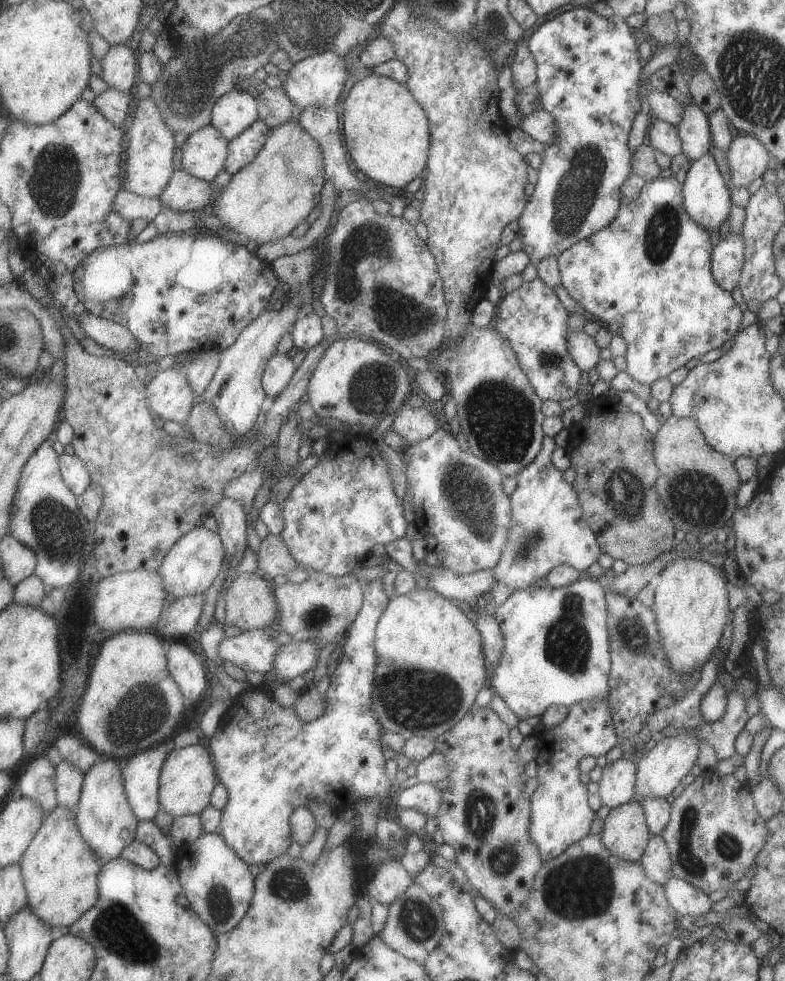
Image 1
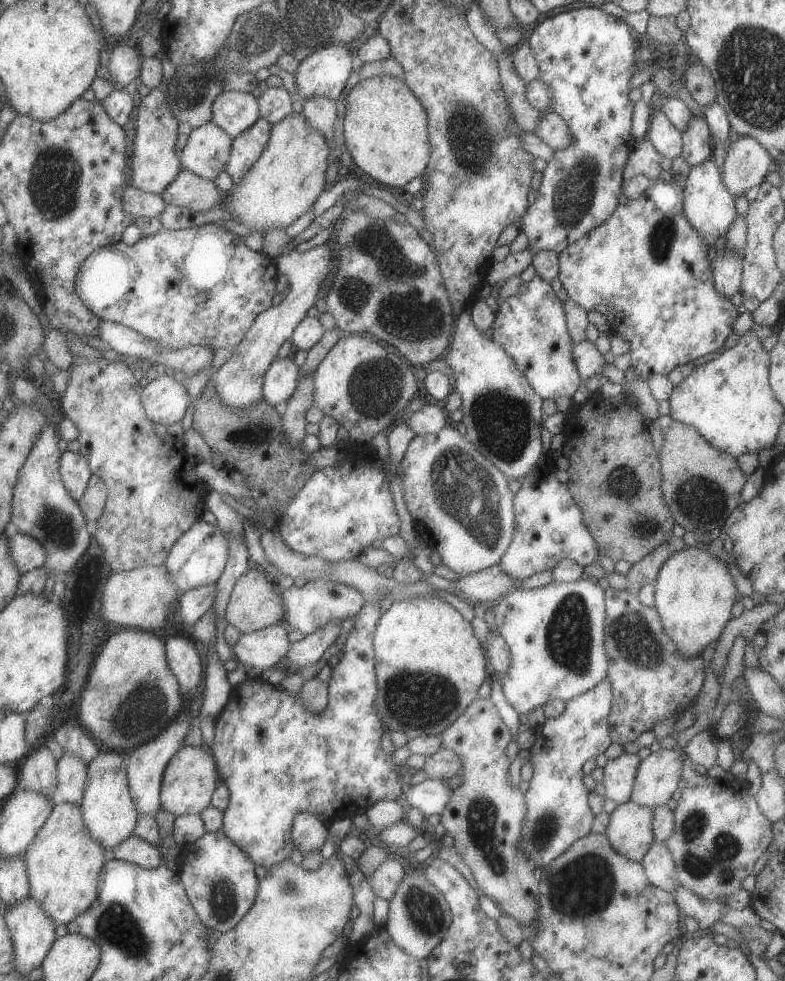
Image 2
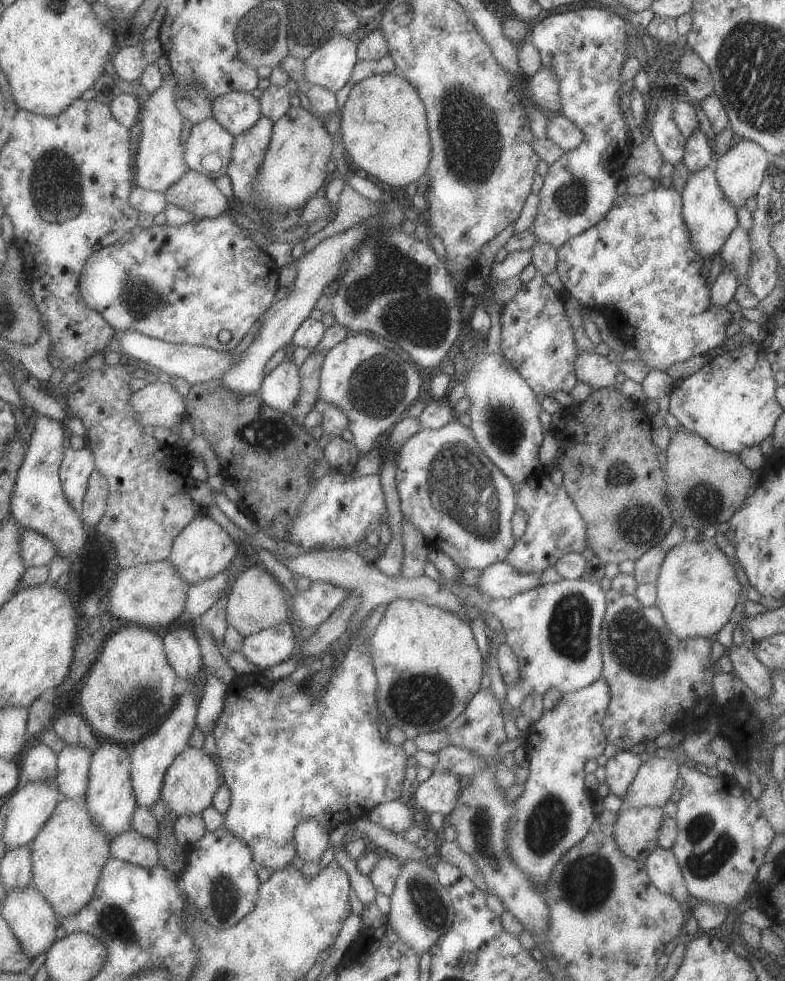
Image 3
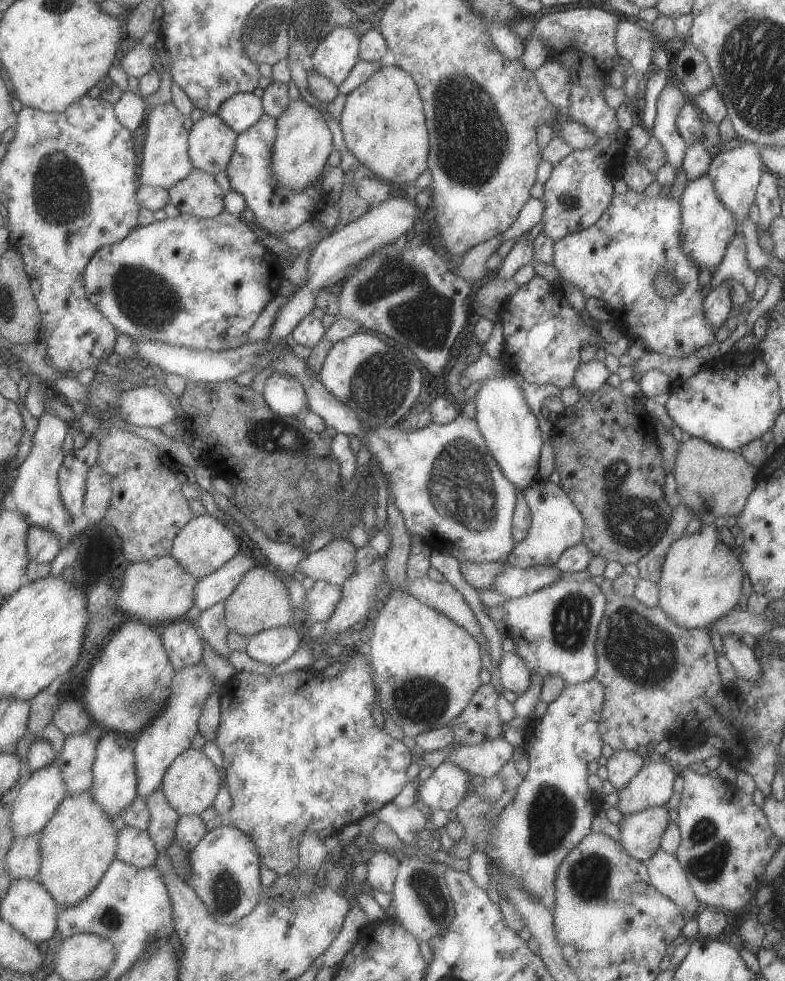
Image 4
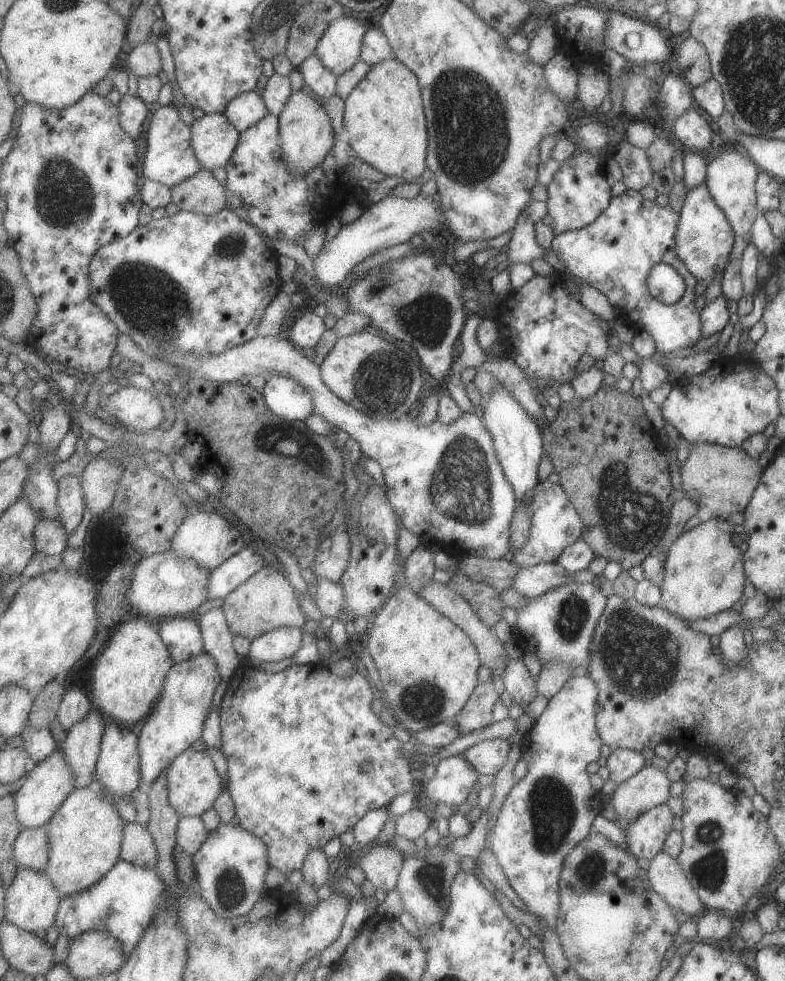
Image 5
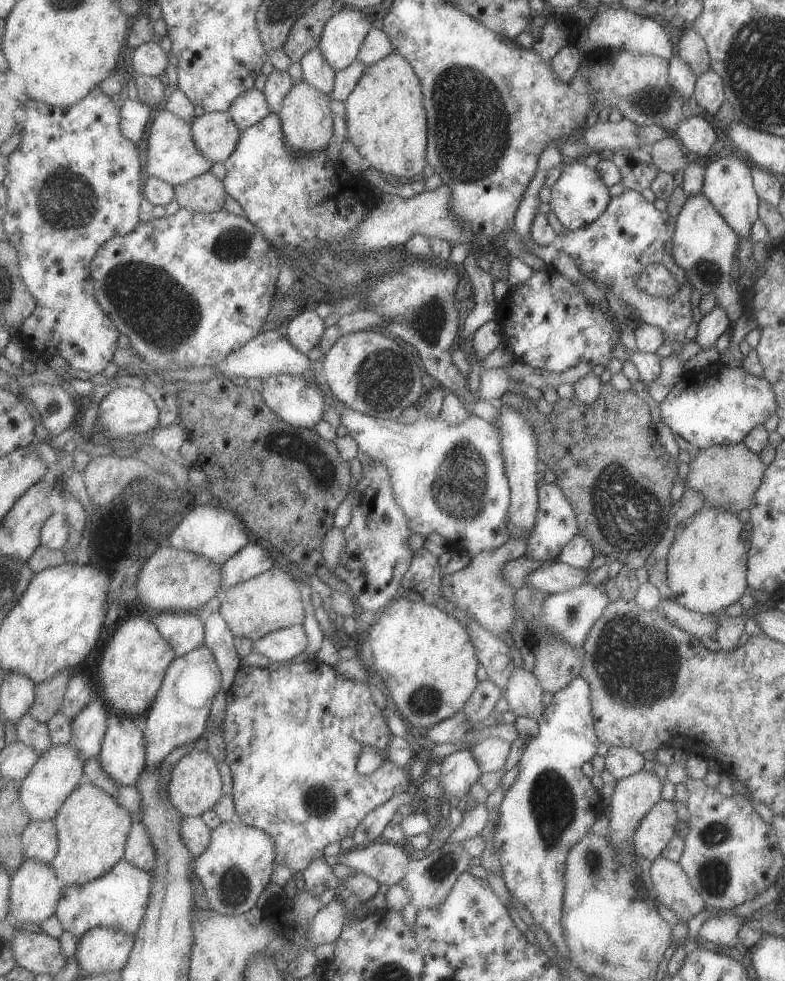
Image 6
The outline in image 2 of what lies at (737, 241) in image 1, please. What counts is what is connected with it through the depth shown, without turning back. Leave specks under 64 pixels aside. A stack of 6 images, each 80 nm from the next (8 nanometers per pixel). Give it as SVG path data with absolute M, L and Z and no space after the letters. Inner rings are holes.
M724 251L715 256L712 268L713 288L719 296L729 299L732 294L740 290L740 280L742 277L741 257L728 251Z

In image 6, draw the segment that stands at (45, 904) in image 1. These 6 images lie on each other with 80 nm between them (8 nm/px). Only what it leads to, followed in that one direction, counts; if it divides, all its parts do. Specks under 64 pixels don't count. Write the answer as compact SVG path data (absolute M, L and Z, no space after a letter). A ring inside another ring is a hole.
M83 781L65 805L61 808L60 814L55 818L56 826L60 832L60 850L56 860L51 864L56 870L61 883L67 885L79 885L92 882L108 874L122 859L127 852L129 834L131 833L134 819L131 817L129 810L119 804L111 795L101 789L99 786L92 784L91 781Z

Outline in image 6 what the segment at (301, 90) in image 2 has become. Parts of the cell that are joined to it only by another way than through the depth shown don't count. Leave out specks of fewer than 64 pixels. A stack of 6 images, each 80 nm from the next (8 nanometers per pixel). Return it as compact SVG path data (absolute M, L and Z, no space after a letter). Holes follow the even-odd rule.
M343 6L326 25L319 48L336 71L351 67L358 60L360 49L373 30L367 17L360 9Z

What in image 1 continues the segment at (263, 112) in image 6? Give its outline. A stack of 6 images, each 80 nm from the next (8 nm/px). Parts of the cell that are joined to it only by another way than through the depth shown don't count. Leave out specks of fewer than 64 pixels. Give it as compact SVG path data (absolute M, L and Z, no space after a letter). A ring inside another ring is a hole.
M239 88L224 94L213 107L212 125L230 141L260 119L257 97Z

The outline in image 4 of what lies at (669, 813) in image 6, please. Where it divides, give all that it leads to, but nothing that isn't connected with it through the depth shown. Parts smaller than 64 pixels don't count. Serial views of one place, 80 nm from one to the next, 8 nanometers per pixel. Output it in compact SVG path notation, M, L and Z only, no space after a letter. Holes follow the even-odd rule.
M666 806L648 807L640 812L622 816L618 840L621 848L631 858L645 863L660 849L659 840L669 822Z

